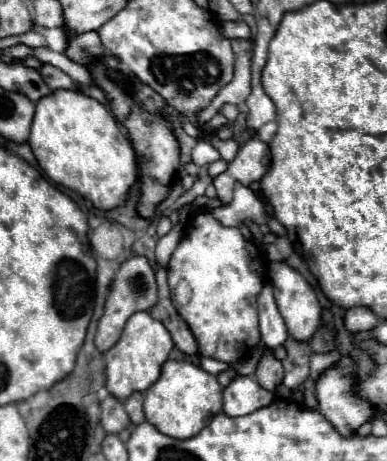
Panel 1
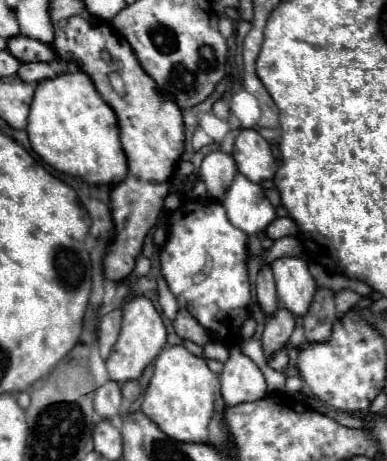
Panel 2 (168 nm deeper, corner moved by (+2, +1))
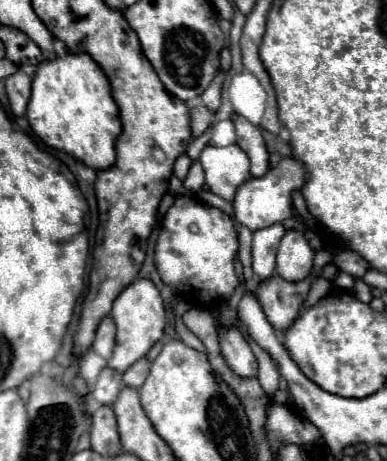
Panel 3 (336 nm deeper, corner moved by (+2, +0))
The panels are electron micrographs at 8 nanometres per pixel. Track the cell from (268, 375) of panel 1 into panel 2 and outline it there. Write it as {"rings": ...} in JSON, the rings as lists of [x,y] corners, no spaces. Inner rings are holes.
{"rings":[[[280,308],[280,312],[276,312],[276,316],[272,316],[272,320],[268,320],[264,334],[262,334],[262,348],[264,354],[272,356],[276,354],[280,348],[286,346],[288,338],[294,332],[294,318],[286,308]]]}

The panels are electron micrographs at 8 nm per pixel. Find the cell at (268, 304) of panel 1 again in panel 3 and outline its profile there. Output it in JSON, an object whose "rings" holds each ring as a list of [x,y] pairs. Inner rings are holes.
{"rings":[[[280,223],[268,225],[264,229],[254,231],[252,239],[252,269],[258,279],[268,279],[274,275],[276,265],[276,245],[284,235],[284,227]]]}

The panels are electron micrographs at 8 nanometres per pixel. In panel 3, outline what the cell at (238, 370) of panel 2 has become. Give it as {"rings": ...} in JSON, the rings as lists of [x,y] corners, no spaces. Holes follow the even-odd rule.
{"rings":[[[220,325],[220,347],[228,361],[228,365],[240,375],[240,377],[256,377],[258,375],[258,363],[256,357],[246,343],[242,331],[236,325]]]}

